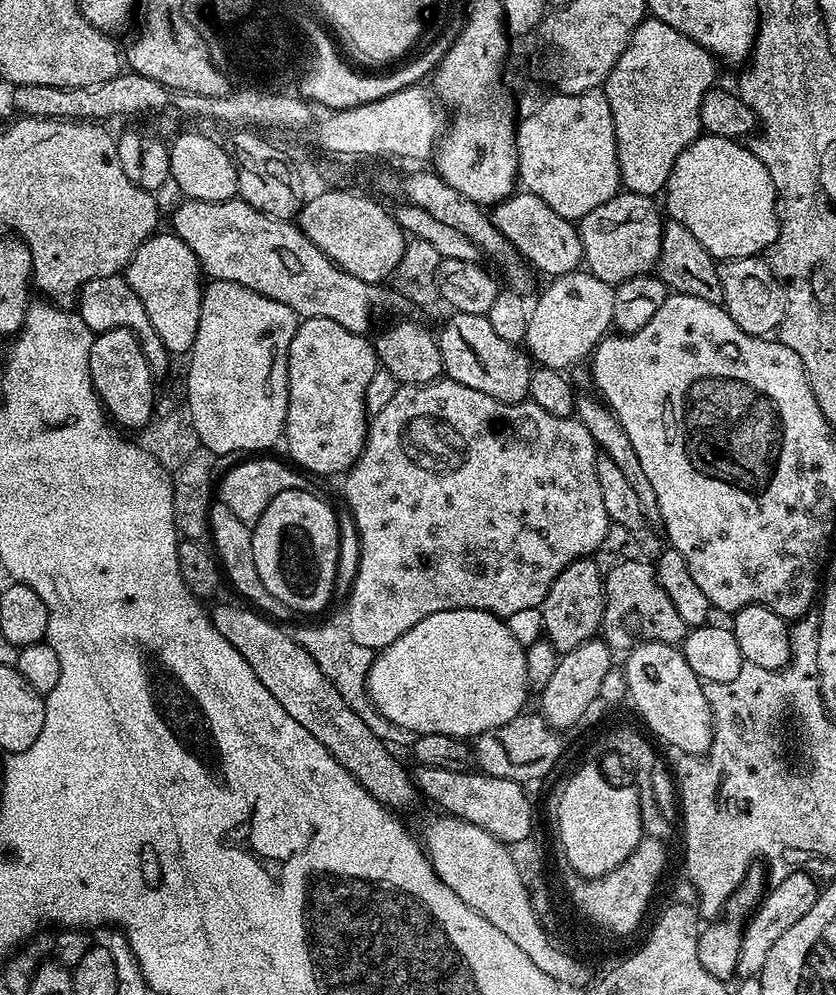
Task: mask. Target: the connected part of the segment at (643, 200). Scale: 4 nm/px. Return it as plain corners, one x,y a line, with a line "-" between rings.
621,190
610,202
583,216
578,227
587,271
613,286
651,273
660,257
660,239
664,233
662,212
658,204
656,209
656,204
651,196

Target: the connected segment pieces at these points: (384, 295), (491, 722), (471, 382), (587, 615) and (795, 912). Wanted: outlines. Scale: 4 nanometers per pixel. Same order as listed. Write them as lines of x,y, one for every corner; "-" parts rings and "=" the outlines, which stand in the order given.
239,198
222,202
185,199
180,203
184,204
178,205
172,216
171,231
194,250
201,269
207,275
209,272
212,280
238,282
266,298
274,298
274,302
282,302
282,306
290,306
297,317
330,318
330,322
338,322
338,326
346,326
346,330
361,334
369,331
367,328
372,324
376,308
388,308
394,301
393,293
387,287
362,282
362,278
354,278
354,274
346,274
346,270
333,264
292,220
262,214
=
451,608
438,614
430,614
418,622
418,626
410,626
402,638
390,642
390,646
379,649
375,653
372,665
368,671
368,693
374,702
374,706
390,722
398,726
406,726
406,730
415,732
421,736
426,734
446,734
447,736
459,736
461,738
475,738
480,736
486,730
494,726
502,726
510,722
510,718
520,715
525,711
530,695
528,687
528,675
526,674
526,658
524,657
525,645
516,641
516,636
507,628
505,621
499,616
483,612
477,608
=
452,312
449,317
449,320
444,324
444,329
438,332
444,376
462,386
470,386
470,390
478,390
478,394
486,394
503,404
518,404
527,401
528,391
530,390
530,374
534,367
529,353
519,344
505,342
491,328
487,316
=
585,558
570,562
550,586
538,615
544,619
543,635
563,654
582,646
601,631
604,623
605,573
595,564
595,559
=
792,870
789,876
784,876
776,885
767,889
766,895
759,901
758,907
753,911
750,919
743,925
740,938
740,953
736,959
735,975
743,978
746,976
759,976
766,958
770,954
770,946
778,942
778,938
814,906
818,895
818,884
812,876
807,876
807,871

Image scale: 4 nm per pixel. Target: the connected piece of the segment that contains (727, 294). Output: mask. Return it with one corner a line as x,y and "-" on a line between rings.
747,256
725,260
719,265
722,282
722,306
738,322
742,330
751,336
767,337
779,329
784,320
786,301
784,288
777,282
776,275
767,259
760,256

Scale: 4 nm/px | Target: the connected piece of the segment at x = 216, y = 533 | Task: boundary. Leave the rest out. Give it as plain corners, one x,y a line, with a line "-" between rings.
213,503
208,511
208,531
210,533
210,544
214,549
214,555
222,569
225,581
232,583
232,588
240,596
249,600
253,609
259,610
263,615
276,622
285,622
293,619
292,609
286,607
266,586
262,586
262,578
258,578
258,566
254,566
254,542
252,541
252,528
242,518
237,518
233,512
224,504

